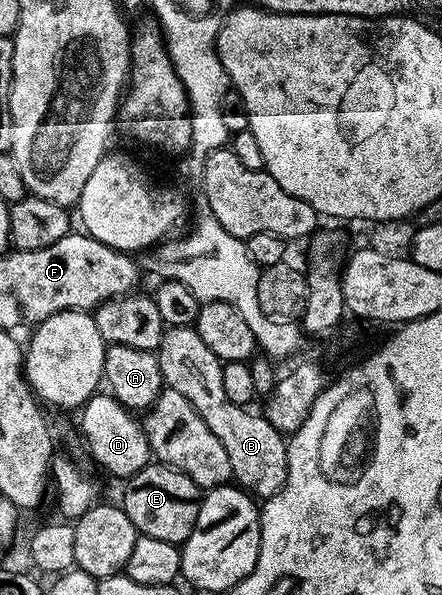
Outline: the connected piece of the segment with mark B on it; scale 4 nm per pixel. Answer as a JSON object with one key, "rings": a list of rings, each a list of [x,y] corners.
{"rings":[[[192,326],[164,328],[163,338],[157,350],[161,363],[164,386],[193,403],[193,411],[205,419],[205,427],[221,439],[225,455],[229,455],[231,476],[248,493],[259,499],[269,499],[283,489],[287,478],[287,441],[263,416],[262,412],[247,413],[244,406],[232,403],[225,396],[221,379],[223,362],[205,347],[201,335]]]}

